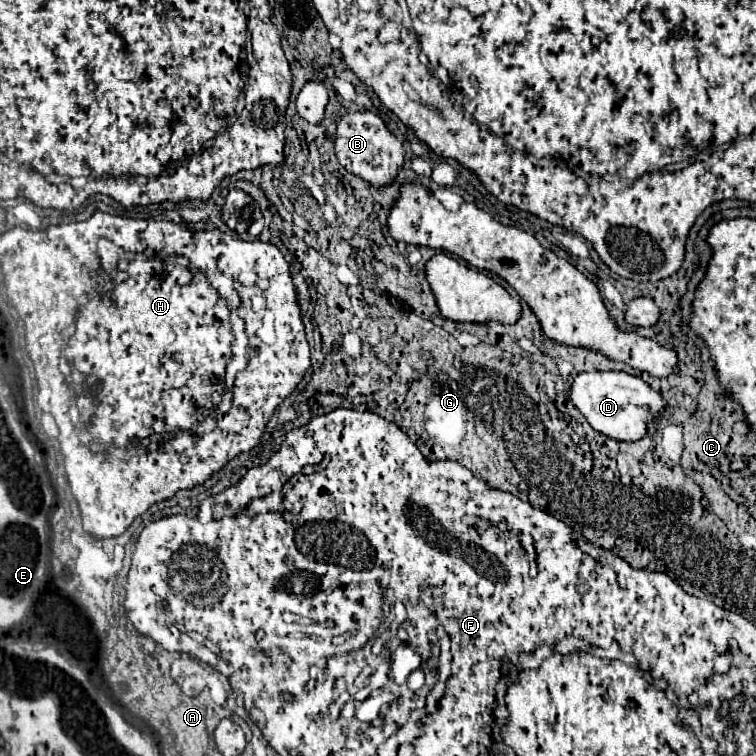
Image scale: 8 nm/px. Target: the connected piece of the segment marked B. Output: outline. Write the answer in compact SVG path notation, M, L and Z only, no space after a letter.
M355 111L347 113L337 125L337 139L335 139L335 153L339 163L353 175L359 175L369 185L381 189L395 181L397 173L405 161L405 147L403 143L391 135L385 123L371 111Z

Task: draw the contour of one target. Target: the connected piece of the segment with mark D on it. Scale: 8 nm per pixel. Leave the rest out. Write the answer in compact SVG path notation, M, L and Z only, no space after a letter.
M583 371L575 375L569 389L569 399L595 431L619 441L641 439L647 431L647 423L661 415L665 407L665 399L657 391L653 391L639 377L621 371Z

